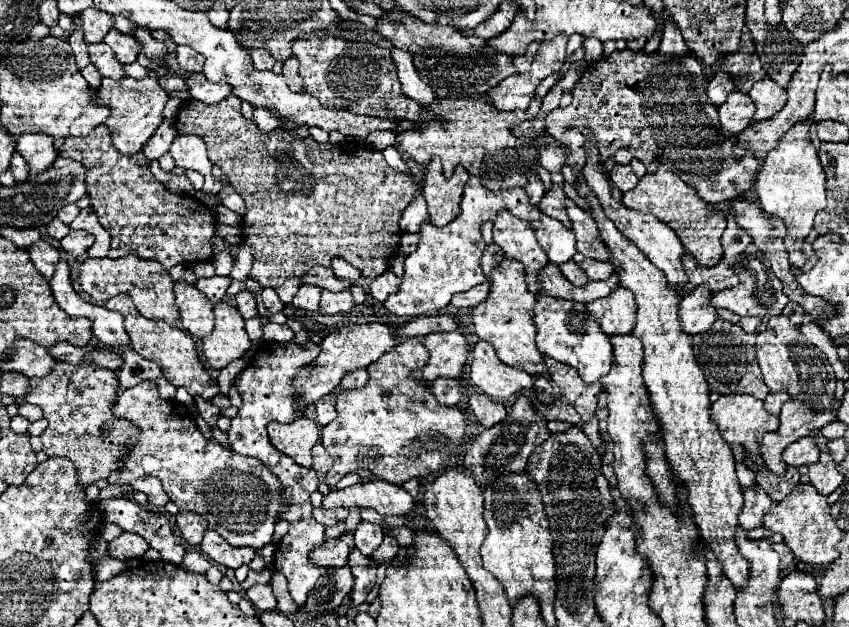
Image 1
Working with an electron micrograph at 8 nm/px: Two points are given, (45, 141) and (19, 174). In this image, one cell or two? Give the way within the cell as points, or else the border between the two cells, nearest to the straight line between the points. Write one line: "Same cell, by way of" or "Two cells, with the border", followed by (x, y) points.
Two cells, with the border (16, 152), (19, 152), (23, 156), (23, 159), (27, 161), (27, 165), (29, 165), (30, 169), (30, 176)

